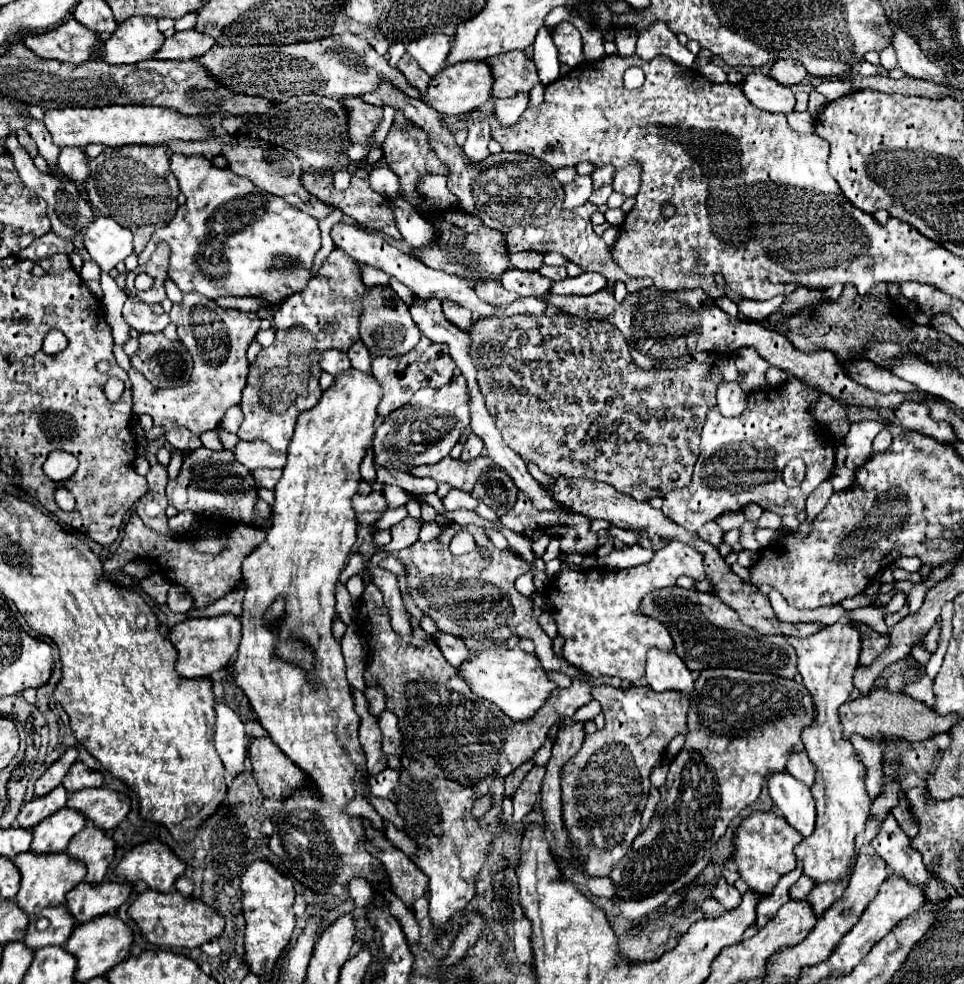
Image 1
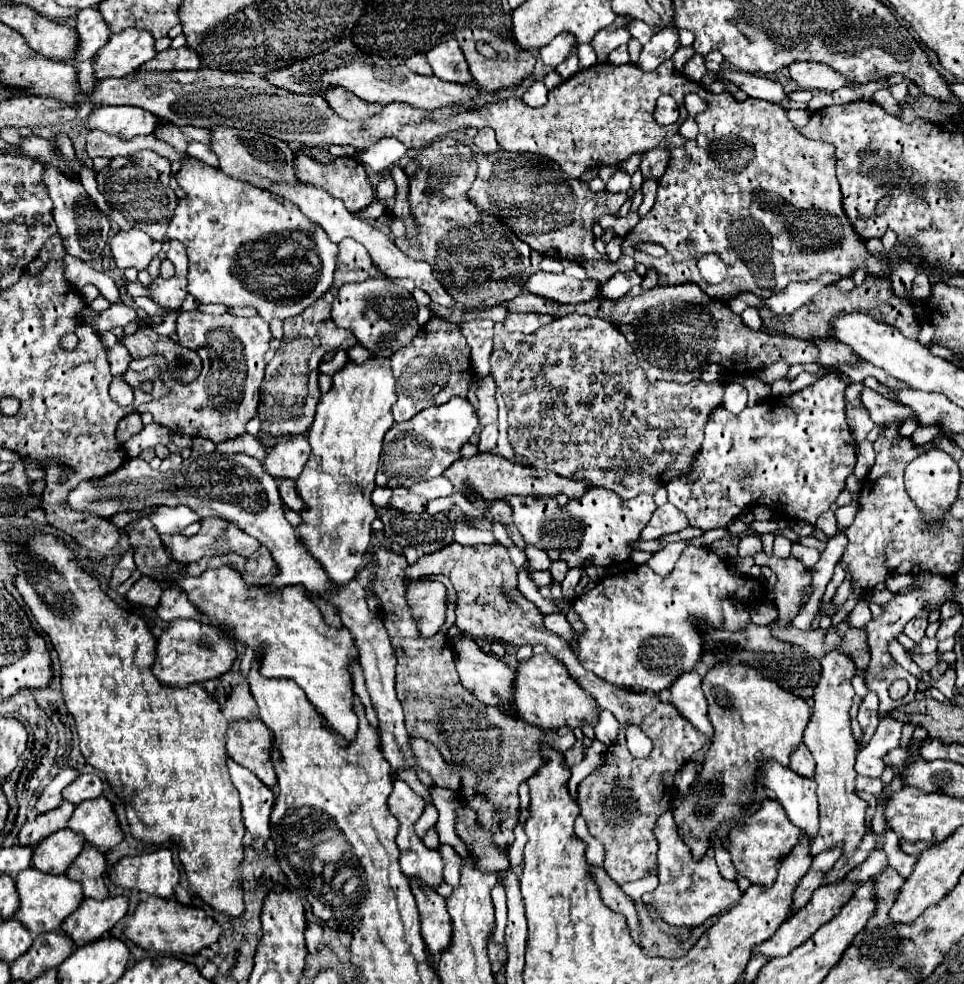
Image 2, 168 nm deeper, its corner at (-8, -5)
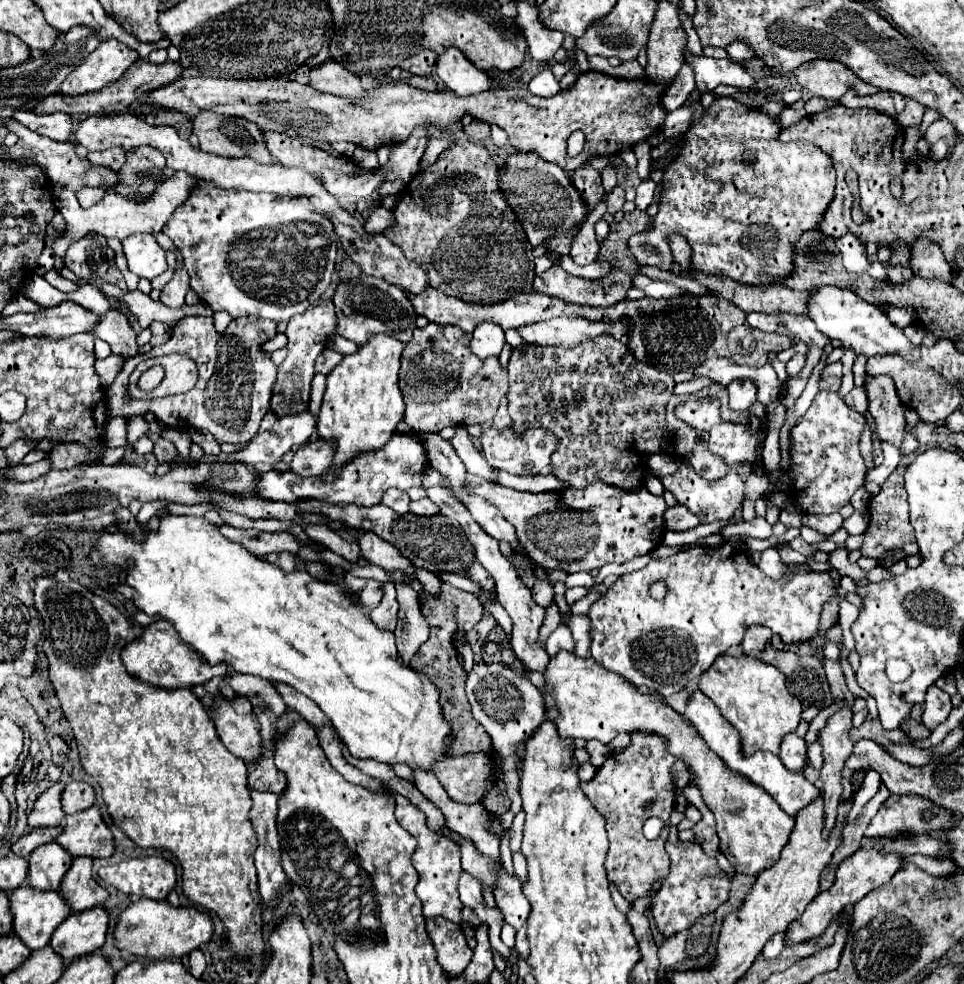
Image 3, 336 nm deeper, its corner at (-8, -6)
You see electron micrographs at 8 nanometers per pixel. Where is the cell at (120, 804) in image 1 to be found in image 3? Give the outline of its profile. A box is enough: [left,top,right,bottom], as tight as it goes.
[56,807,114,859]

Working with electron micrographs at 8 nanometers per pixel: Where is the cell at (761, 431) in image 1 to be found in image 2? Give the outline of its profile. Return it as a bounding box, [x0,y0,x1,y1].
[666,374,856,532]

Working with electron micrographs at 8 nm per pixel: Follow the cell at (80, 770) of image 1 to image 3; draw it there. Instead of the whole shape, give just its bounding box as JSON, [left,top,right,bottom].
[62,781,96,815]

